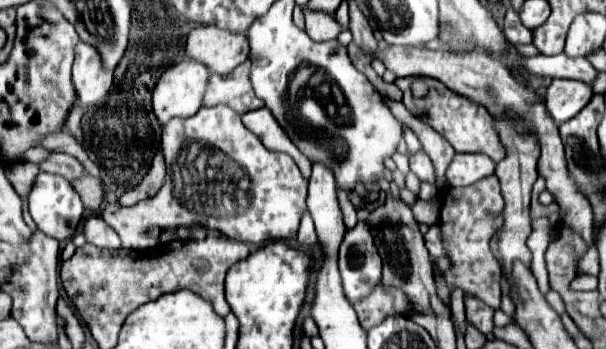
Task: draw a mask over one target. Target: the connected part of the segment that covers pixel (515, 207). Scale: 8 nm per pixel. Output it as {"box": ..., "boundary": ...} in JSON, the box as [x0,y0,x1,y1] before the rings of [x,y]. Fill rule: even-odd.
{"box":[495,121,537,275],"boundary":[[[495,121],[495,127],[499,129],[499,135],[503,139],[503,143],[507,145],[509,153],[507,157],[497,163],[495,167],[495,175],[499,177],[501,183],[501,193],[505,199],[505,211],[503,211],[503,229],[499,231],[499,255],[505,267],[505,275],[509,275],[513,261],[523,261],[529,265],[531,261],[531,253],[525,245],[529,233],[531,233],[531,219],[529,219],[529,203],[531,203],[531,189],[537,175],[535,169],[535,141],[531,141],[531,137],[515,137],[515,129],[511,129],[511,125],[507,125],[507,121]]]}

